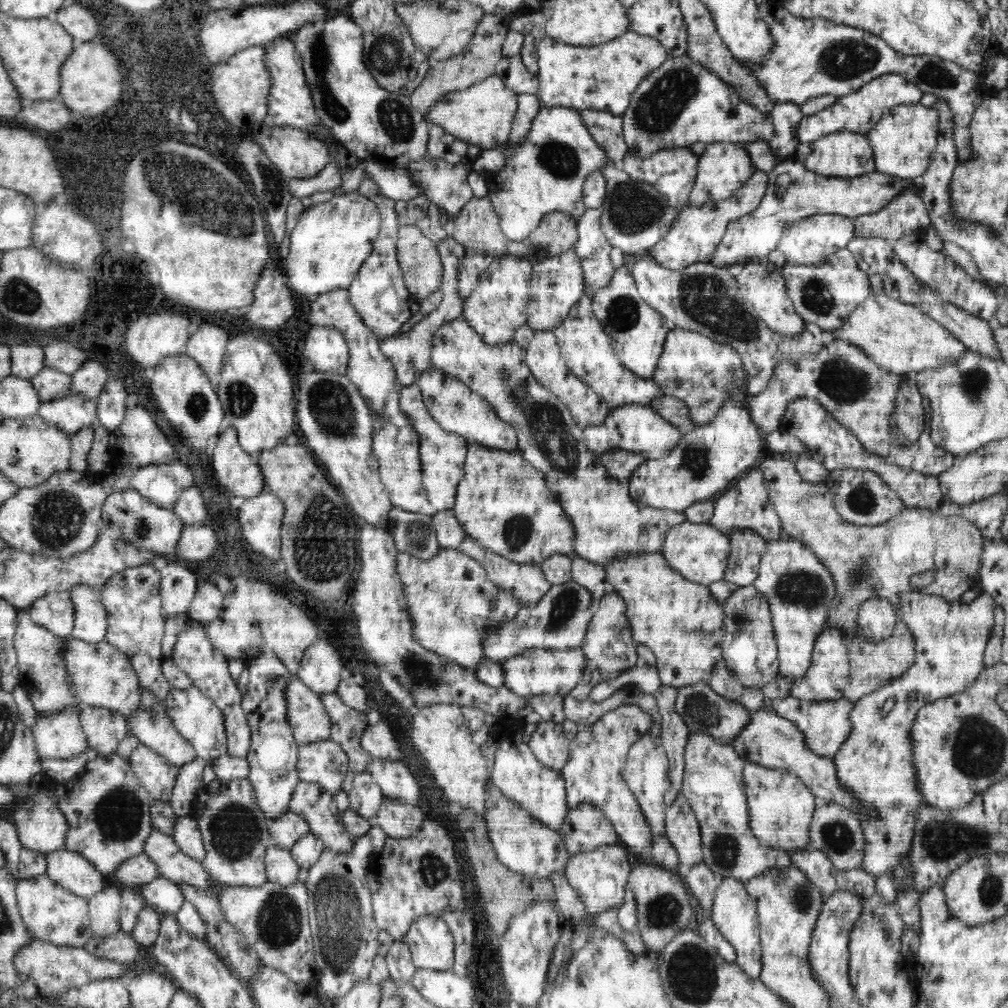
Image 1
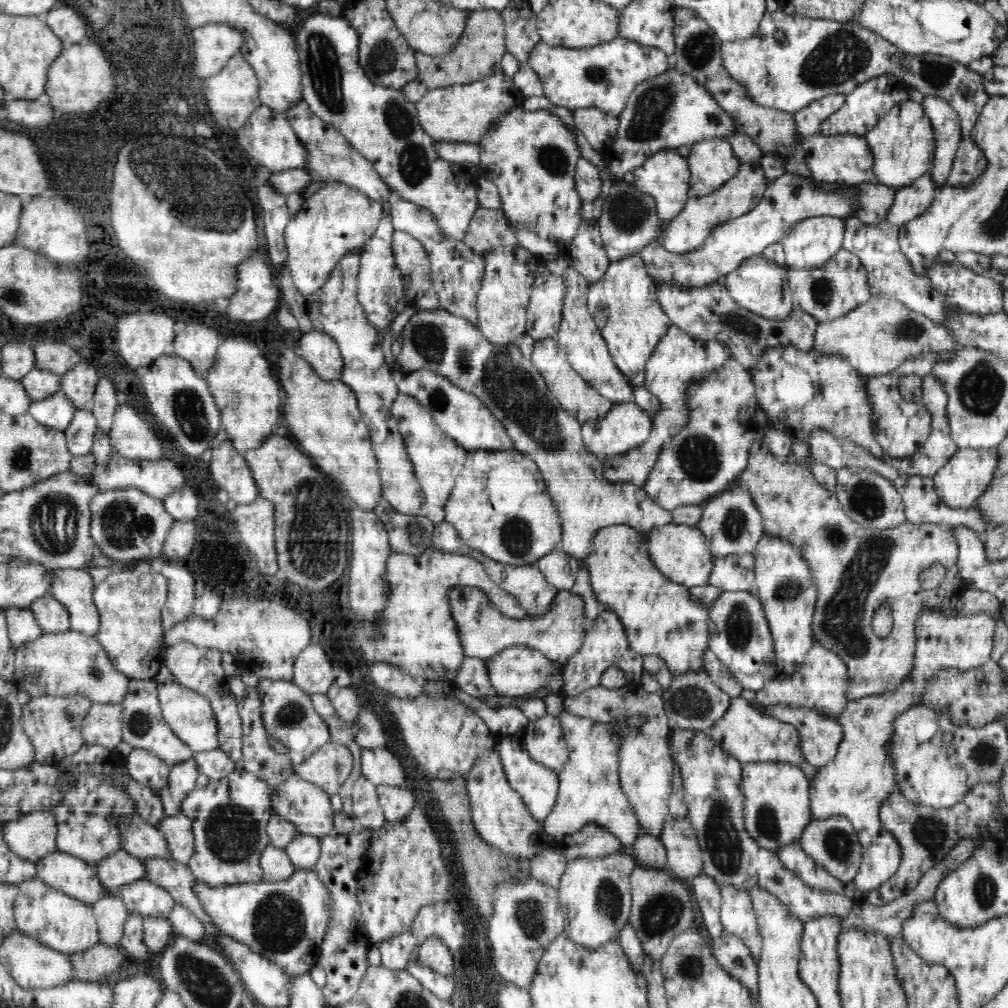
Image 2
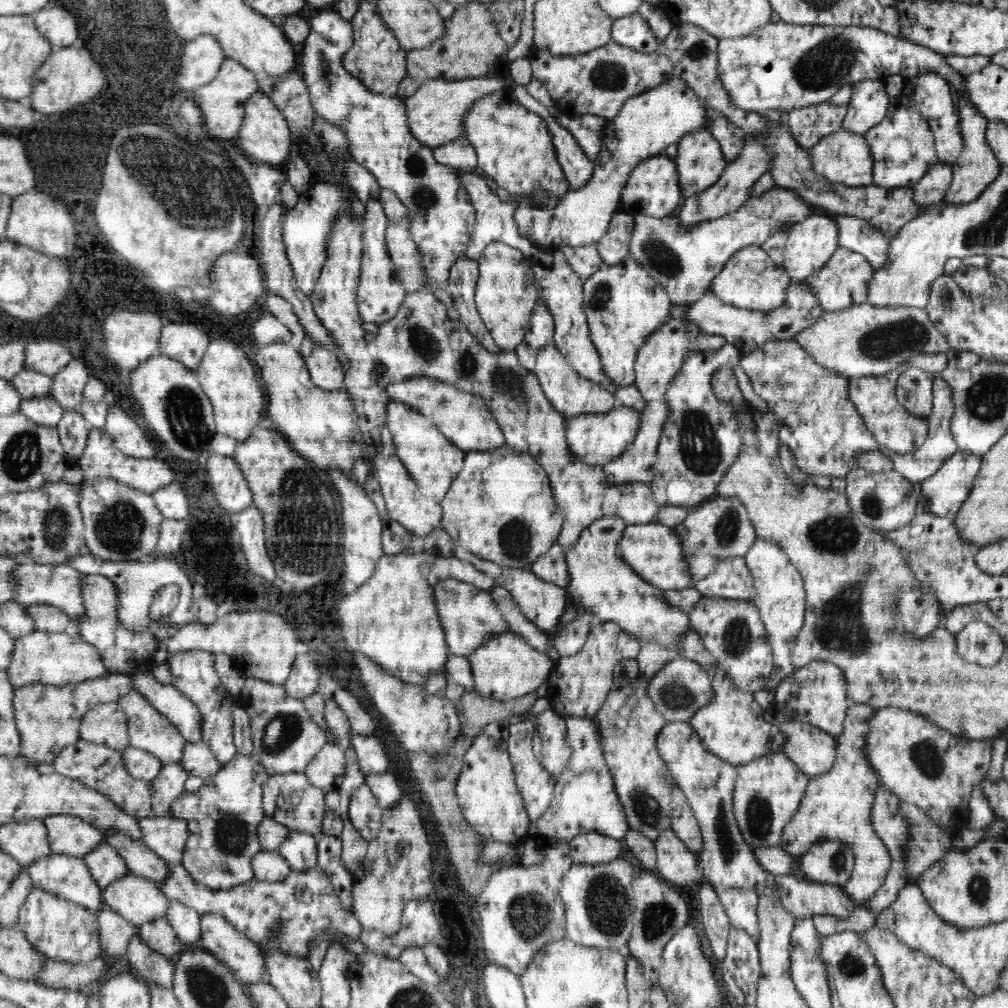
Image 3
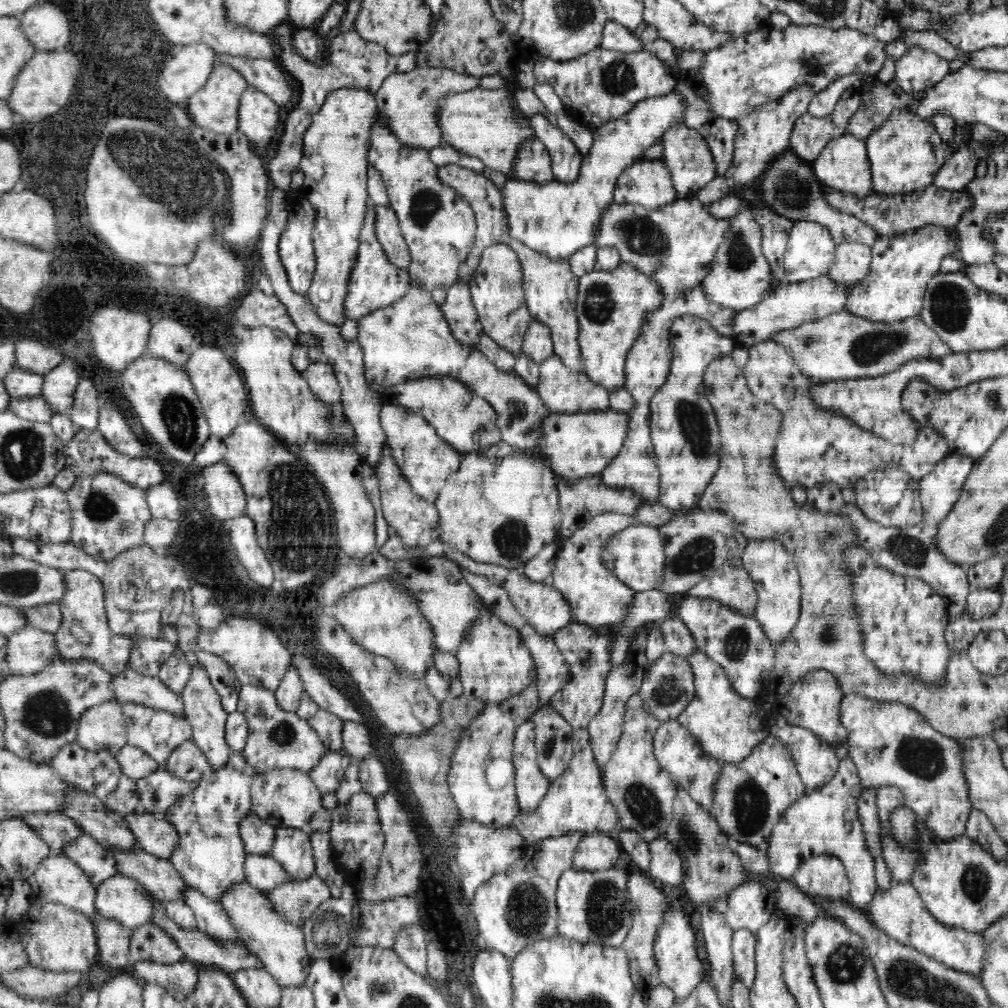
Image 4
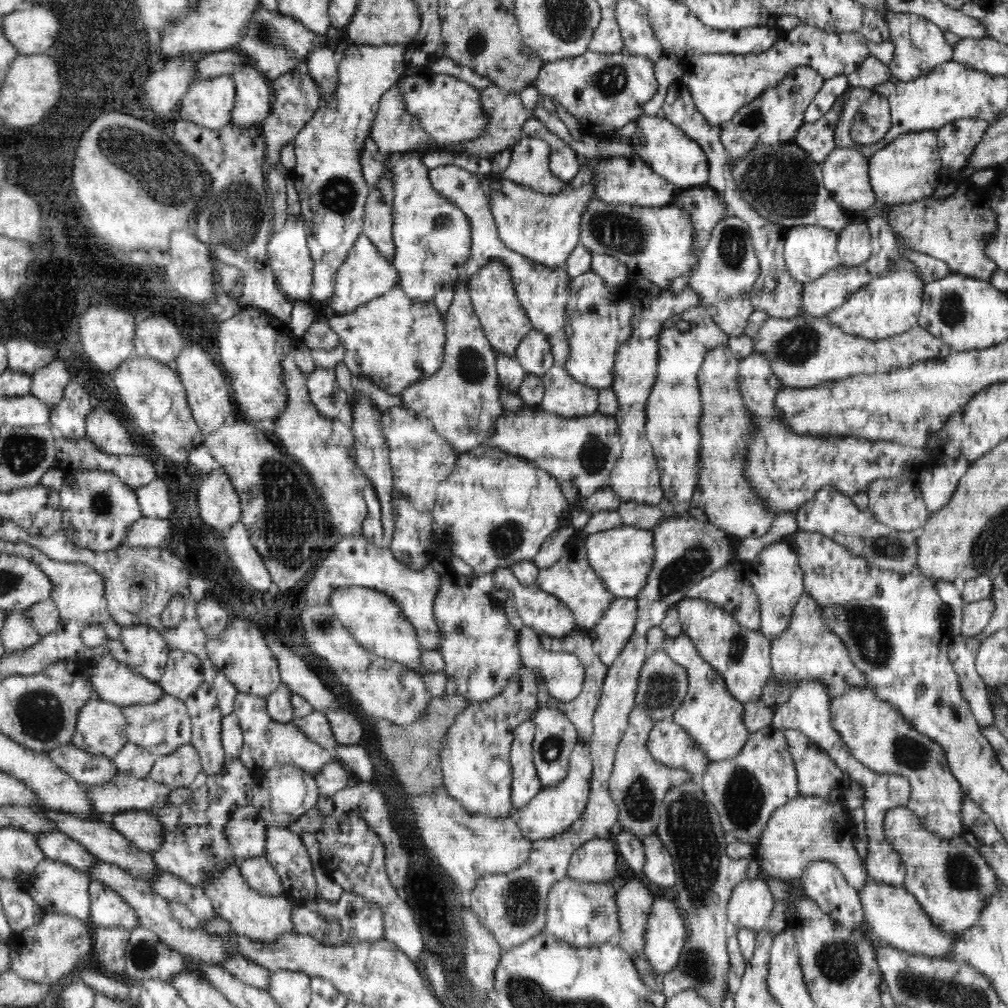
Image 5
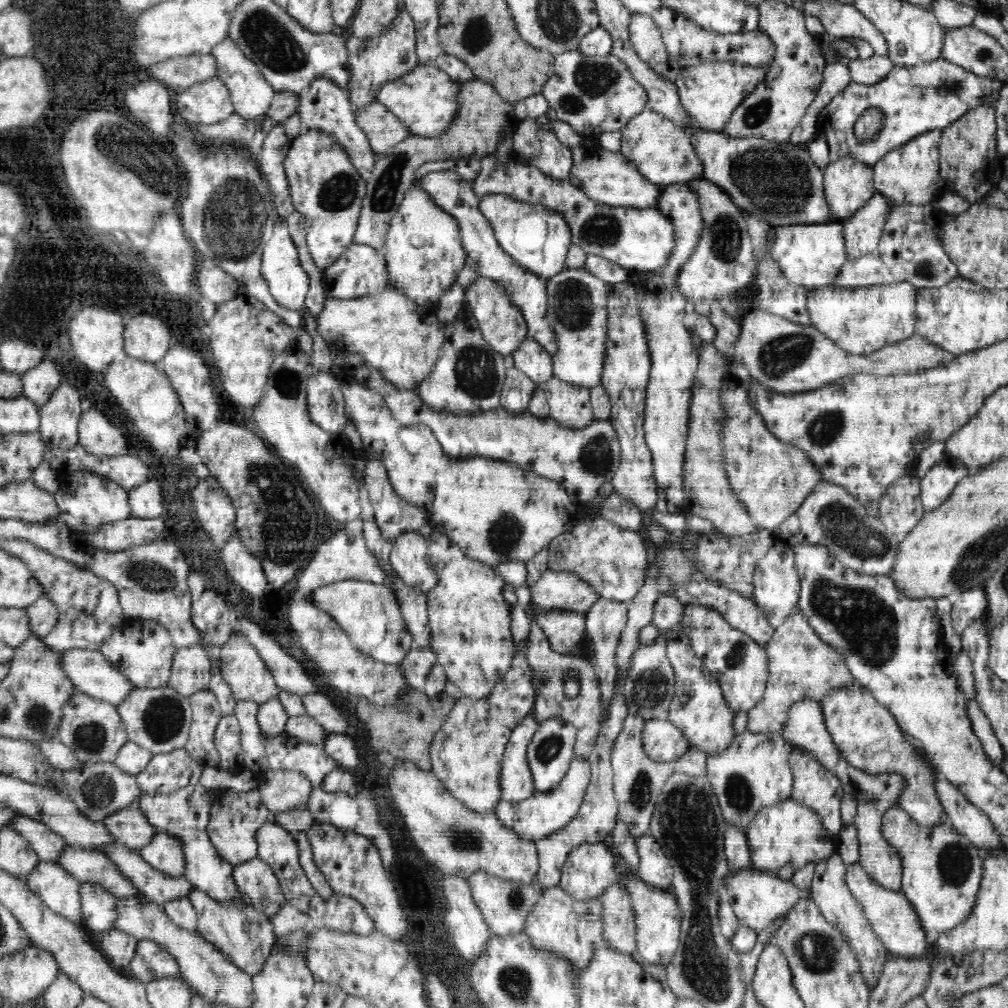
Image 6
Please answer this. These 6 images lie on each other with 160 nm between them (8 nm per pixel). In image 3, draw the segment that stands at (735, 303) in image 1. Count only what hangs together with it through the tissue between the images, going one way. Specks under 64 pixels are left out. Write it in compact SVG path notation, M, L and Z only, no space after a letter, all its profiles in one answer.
M793 282L786 294L786 302L771 311L739 309L712 292L708 292L694 303L681 304L681 306L682 317L686 319L687 326L694 325L698 332L705 335L724 337L726 342L734 345L745 355L770 341L794 339L801 330L812 326L823 313L822 307L811 294L809 287L801 282Z

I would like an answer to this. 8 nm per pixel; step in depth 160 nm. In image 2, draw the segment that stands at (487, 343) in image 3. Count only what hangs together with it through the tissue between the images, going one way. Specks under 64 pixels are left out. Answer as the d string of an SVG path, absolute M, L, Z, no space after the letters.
M398 192L389 196L390 212L395 230L403 231L416 238L425 246L432 265L432 287L442 308L453 315L465 318L476 324L477 295L485 273L485 258L470 250L462 241L446 237L430 210L414 202L404 200Z

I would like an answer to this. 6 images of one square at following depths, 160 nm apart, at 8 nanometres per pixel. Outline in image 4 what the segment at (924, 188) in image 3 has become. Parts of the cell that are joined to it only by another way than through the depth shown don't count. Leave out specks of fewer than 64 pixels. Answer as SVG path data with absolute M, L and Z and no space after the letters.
M972 142L967 149L952 152L932 178L932 185L939 189L962 191L974 178L976 160L986 158L986 150Z

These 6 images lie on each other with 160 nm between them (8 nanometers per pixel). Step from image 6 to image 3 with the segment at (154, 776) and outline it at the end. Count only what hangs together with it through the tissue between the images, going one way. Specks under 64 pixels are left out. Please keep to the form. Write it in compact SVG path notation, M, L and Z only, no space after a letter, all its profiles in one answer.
M205 743L187 744L180 763L189 776L202 777L204 780L214 778L224 765L218 762L214 753Z

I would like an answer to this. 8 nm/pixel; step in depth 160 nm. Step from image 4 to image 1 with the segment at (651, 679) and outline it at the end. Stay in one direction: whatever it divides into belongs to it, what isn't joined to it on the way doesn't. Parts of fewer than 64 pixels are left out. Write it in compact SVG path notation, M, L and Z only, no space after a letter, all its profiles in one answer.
M702 681L678 688L676 711L684 719L691 733L710 735L721 746L734 746L746 730L746 725L750 724L754 714L746 707L716 694L710 684Z

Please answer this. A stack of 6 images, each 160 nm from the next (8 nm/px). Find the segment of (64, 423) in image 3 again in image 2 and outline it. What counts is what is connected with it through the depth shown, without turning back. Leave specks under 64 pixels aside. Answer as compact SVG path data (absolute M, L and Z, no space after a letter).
M89 408L74 413L71 425L64 431L67 447L74 457L91 452L97 430L96 417Z

